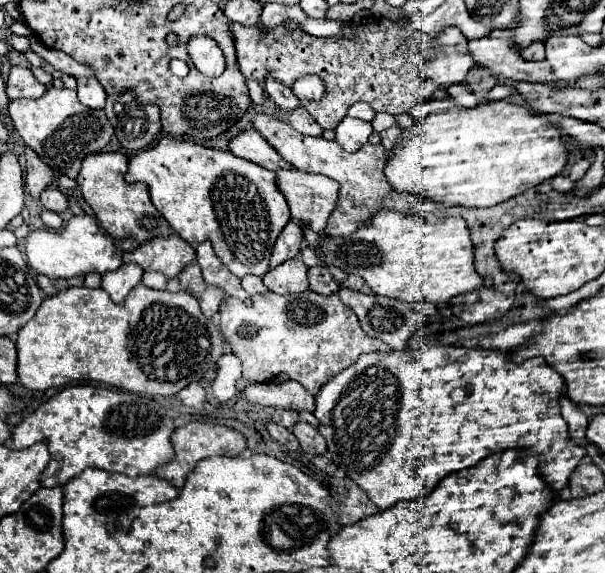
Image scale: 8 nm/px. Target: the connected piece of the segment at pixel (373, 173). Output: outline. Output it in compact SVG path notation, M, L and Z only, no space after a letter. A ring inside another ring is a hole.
M259 113L253 119L253 127L281 153L285 161L289 161L293 167L305 171L305 173L321 173L331 179L335 179L341 185L341 199L333 213L329 215L325 235L337 235L337 237L347 237L357 231L357 227L369 219L373 213L379 209L395 209L401 213L411 213L417 217L423 217L429 211L441 209L439 205L433 205L425 201L425 197L417 197L415 193L401 193L393 191L391 185L385 179L385 165L387 165L387 155L381 145L363 145L355 153L347 153L337 145L337 141L327 141L323 137L309 137L297 133L293 127L289 127L285 121L275 121L271 115Z

